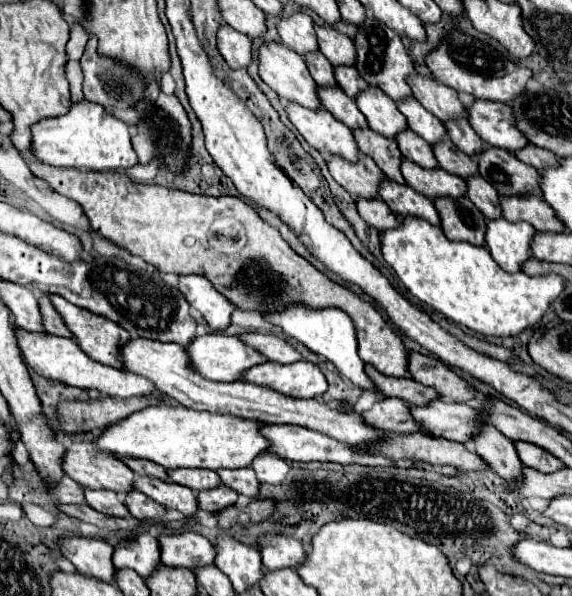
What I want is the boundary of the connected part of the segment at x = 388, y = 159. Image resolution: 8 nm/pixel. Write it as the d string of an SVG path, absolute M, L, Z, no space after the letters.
M357 129L353 131L353 135L361 153L369 155L391 181L405 185L405 179L401 173L403 155L395 141L387 141L387 137L381 137L371 129L363 129L363 131Z

